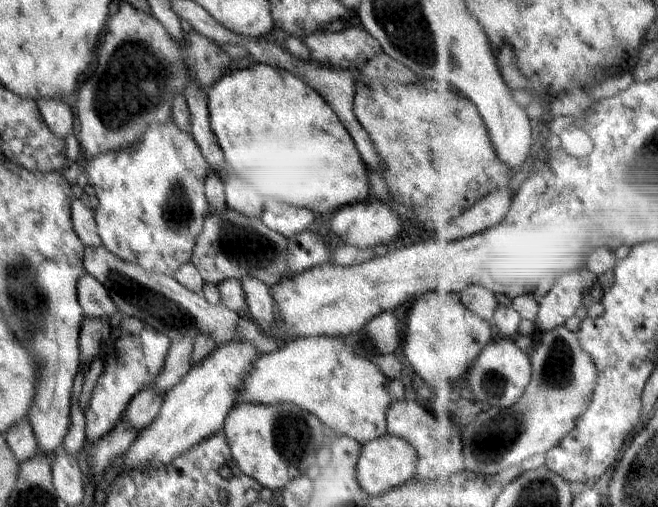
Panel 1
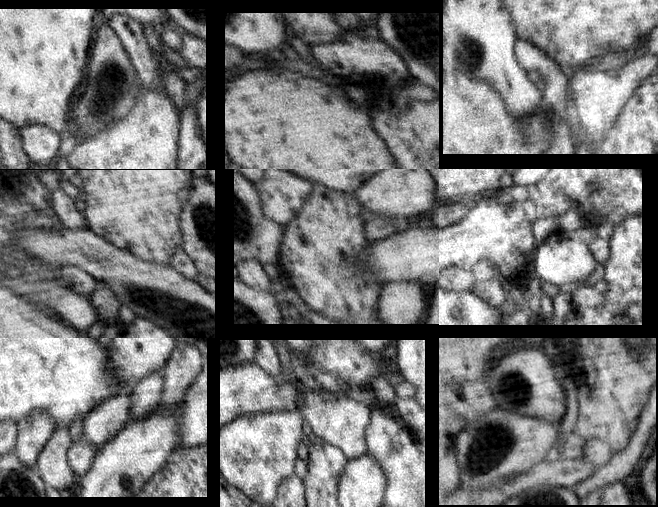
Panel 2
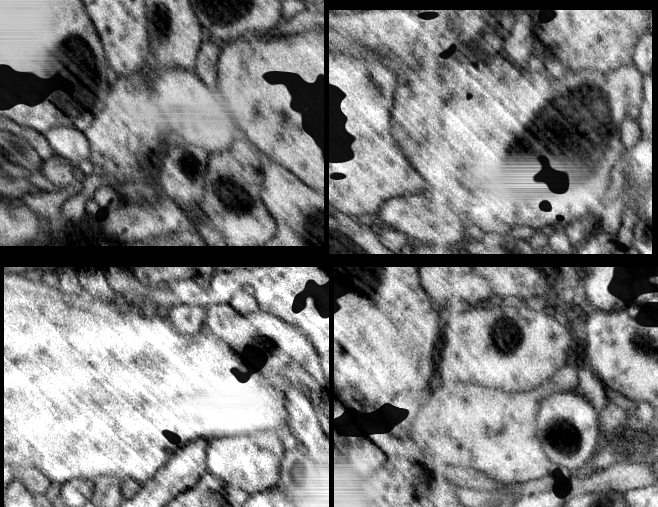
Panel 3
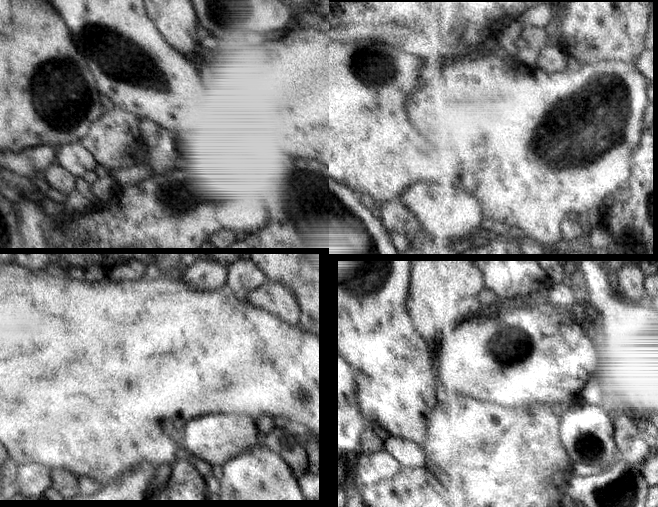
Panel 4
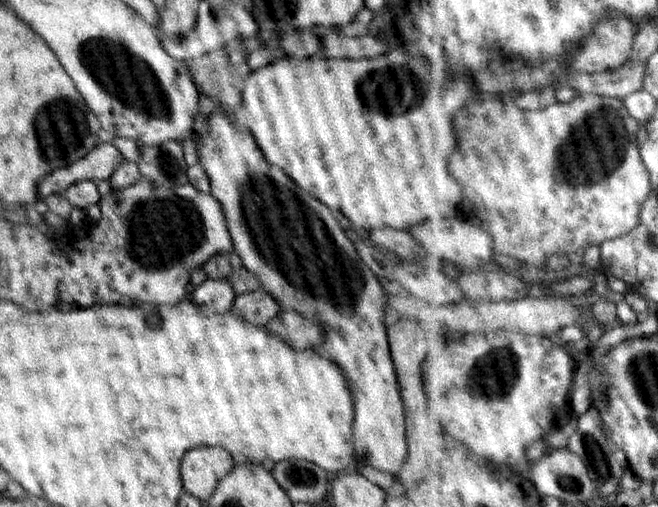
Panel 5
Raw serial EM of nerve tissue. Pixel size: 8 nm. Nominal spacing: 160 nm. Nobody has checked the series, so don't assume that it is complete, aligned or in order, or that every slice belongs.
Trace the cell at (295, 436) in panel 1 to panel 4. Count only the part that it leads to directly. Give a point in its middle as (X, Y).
(216, 438)

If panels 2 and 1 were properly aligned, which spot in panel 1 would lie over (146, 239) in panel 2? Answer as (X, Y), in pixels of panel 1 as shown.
(152, 240)

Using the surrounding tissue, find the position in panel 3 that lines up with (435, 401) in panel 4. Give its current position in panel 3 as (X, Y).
(430, 397)

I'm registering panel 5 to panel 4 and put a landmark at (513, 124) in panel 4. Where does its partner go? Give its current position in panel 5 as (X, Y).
(509, 159)

